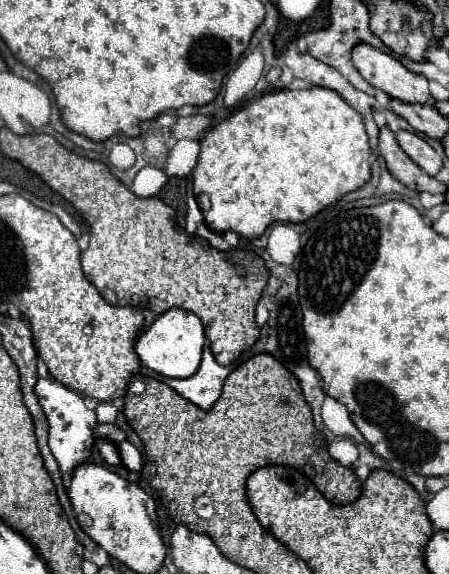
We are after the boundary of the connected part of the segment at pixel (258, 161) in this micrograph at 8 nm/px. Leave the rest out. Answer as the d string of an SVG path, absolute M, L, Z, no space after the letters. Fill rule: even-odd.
M314 86L314 88L304 88L304 90L278 90L278 92L272 92L272 94L264 94L264 96L256 98L256 100L252 100L242 110L234 112L224 122L212 126L204 134L204 138L200 140L200 156L198 156L198 164L196 164L192 176L194 176L194 186L196 186L198 194L208 194L208 198L212 202L210 210L204 212L204 220L210 226L210 230L220 232L220 234L226 232L226 230L234 230L236 234L240 234L244 238L258 238L274 222L292 222L292 224L306 222L308 218L318 214L322 208L326 208L332 202L340 200L344 194L362 188L370 180L370 162L368 162L368 158L370 158L370 146L368 146L368 136L366 136L366 130L364 130L362 116L338 92L334 92L330 88Z

